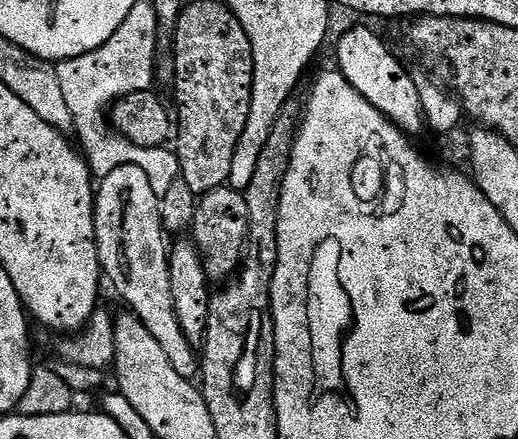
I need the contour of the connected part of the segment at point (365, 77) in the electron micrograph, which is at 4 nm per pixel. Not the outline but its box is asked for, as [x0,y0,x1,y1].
[336,25,423,135]

